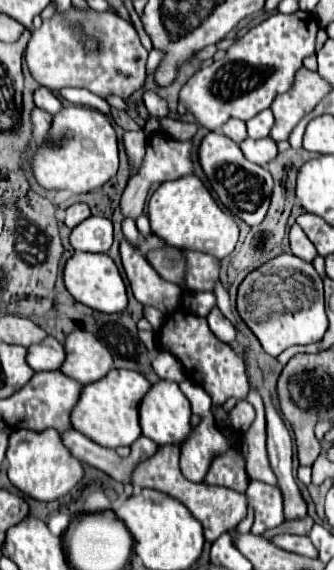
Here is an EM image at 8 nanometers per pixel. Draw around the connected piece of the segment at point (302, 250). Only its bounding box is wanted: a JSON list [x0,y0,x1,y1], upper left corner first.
[289,224,317,262]

